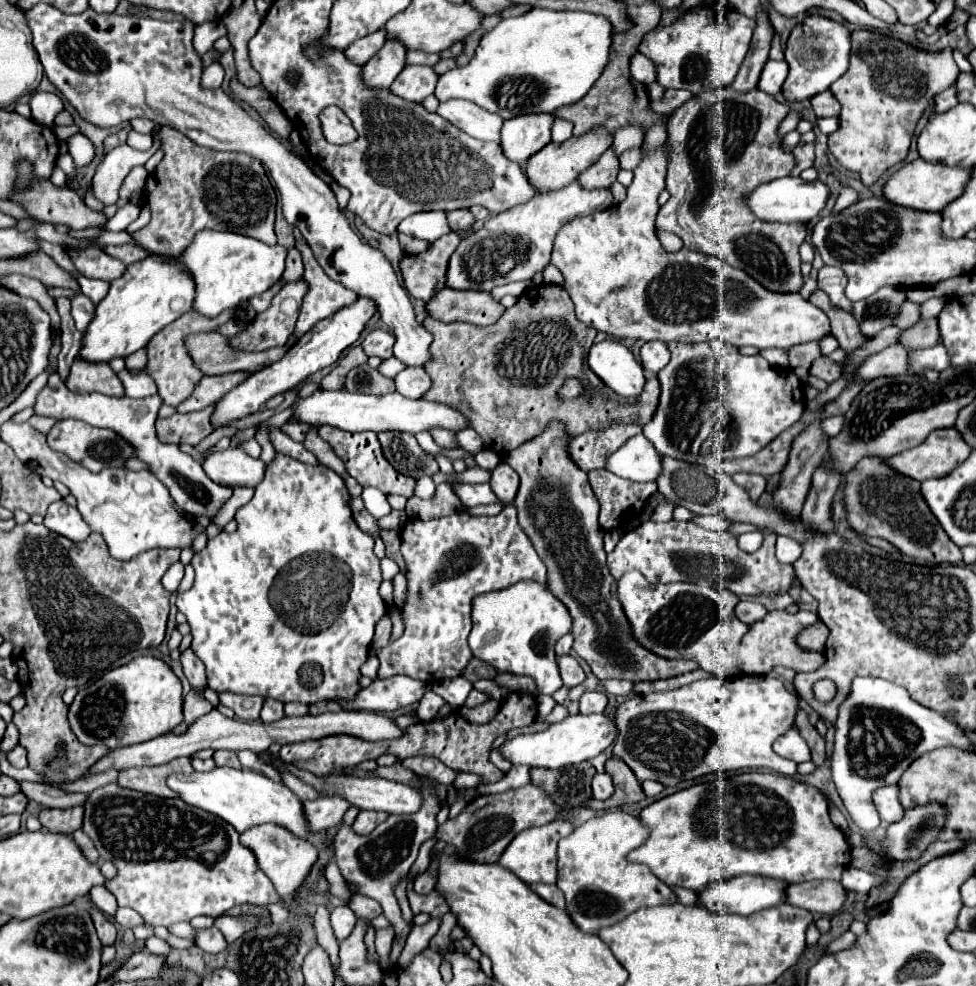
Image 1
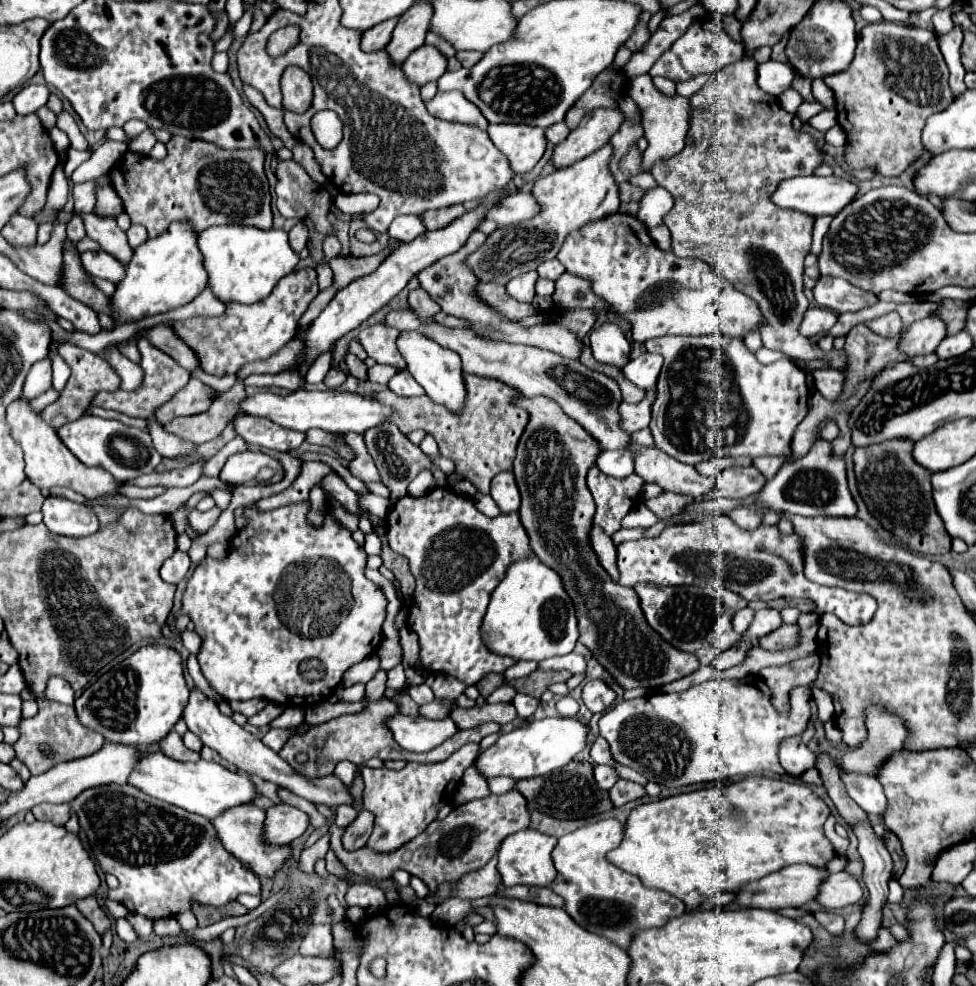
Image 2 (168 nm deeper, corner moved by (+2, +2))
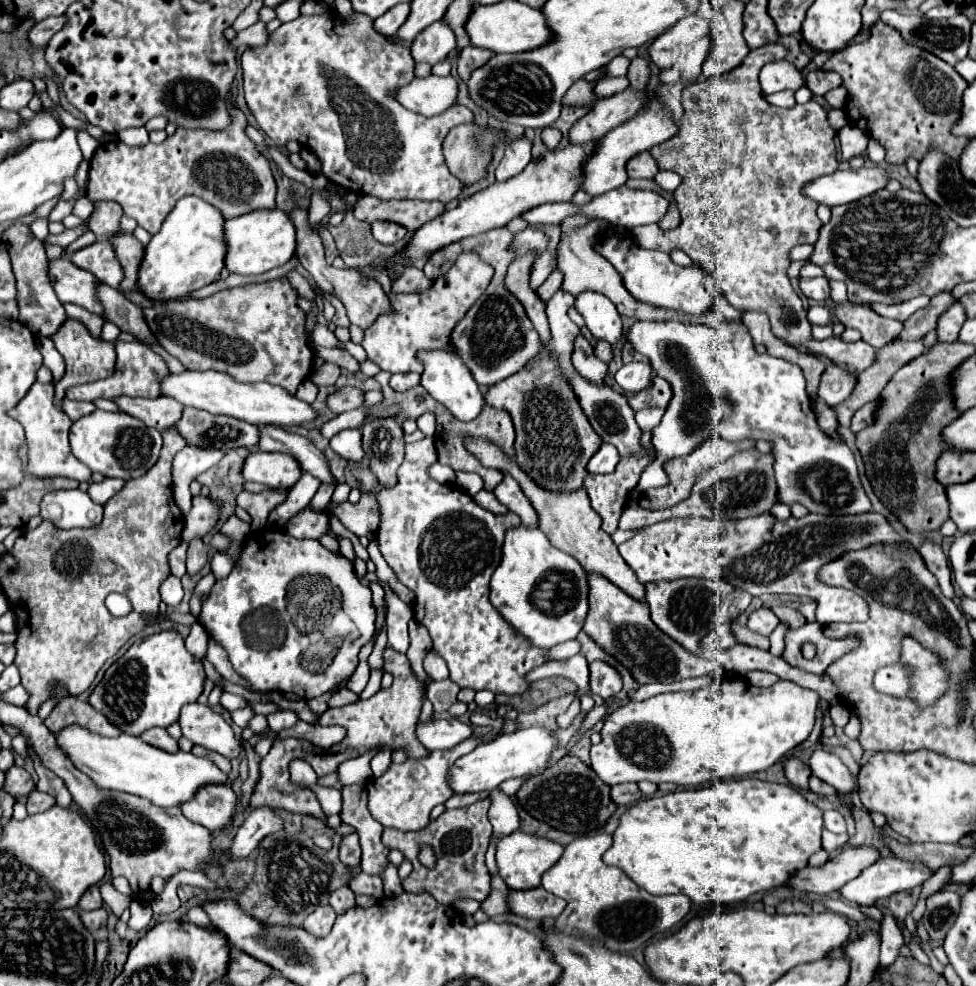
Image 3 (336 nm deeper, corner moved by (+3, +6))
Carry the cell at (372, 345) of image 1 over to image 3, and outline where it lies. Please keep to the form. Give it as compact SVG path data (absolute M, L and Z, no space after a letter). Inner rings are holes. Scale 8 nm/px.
M462 252L448 274L434 280L434 284L424 292L394 293L388 295L392 310L380 314L368 330L364 330L362 348L366 356L378 364L382 370L396 372L418 372L422 374L422 364L416 360L420 350L450 350L450 334L456 324L464 318L470 306L484 294L494 268L480 260L476 252Z

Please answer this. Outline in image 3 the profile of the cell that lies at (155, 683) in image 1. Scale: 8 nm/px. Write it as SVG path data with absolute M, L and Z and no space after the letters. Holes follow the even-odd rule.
M162 630L134 642L128 652L106 670L88 702L122 732L140 736L148 728L168 728L174 724L180 716L180 708L200 698L204 680L206 674L202 662L186 650L182 634L176 630Z

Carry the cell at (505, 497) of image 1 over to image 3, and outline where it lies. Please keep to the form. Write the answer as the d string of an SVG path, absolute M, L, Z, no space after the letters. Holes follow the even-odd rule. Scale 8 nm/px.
M506 474L504 480L500 482L500 486L494 490L496 498L514 514L520 516L522 524L524 526L538 526L538 516L536 516L536 510L532 508L530 500L524 496L520 484L510 476Z

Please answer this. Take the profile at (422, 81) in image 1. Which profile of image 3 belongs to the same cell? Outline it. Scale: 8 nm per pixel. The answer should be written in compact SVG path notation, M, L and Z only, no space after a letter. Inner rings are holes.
M440 20L432 22L414 38L410 54L416 62L428 62L432 66L436 62L442 62L454 48L456 48L454 32L448 28L444 20Z

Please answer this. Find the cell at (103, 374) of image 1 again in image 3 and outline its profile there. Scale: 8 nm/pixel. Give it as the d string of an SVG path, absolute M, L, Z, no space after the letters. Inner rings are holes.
M66 318L66 322L60 326L60 330L56 334L52 334L52 342L54 342L56 350L64 356L64 362L66 362L66 374L56 384L56 400L54 400L56 406L60 406L64 394L66 394L66 388L70 388L74 384L96 382L96 380L102 380L106 376L112 376L114 364L116 364L114 344L100 340L100 338L94 338L80 320Z

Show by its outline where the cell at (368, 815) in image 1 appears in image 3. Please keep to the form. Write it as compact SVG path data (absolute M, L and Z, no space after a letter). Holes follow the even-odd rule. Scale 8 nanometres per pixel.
M350 834L350 836L342 838L340 862L344 866L348 866L348 868L360 866L360 842L358 842L358 834Z

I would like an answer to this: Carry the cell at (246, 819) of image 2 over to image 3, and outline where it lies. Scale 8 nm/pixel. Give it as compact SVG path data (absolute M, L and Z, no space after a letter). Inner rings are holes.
M206 784L180 810L188 820L202 824L210 832L218 832L226 824L230 826L236 814L236 794L230 784Z

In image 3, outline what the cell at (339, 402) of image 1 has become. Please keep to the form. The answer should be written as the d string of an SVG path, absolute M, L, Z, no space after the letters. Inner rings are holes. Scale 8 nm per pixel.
M184 370L180 374L168 374L160 380L160 394L178 400L182 406L192 406L198 410L206 410L210 414L226 414L250 424L276 424L276 426L300 426L302 422L314 420L316 412L310 404L298 400L288 394L284 388L258 382L258 384L240 384L232 380L232 376L216 370ZM220 410L250 410L250 412L220 412Z

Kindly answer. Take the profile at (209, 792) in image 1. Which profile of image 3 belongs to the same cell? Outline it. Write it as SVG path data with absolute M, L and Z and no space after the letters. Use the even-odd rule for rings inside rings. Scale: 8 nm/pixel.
M70 724L60 732L52 732L56 746L66 752L68 760L84 772L98 788L128 792L150 800L156 806L170 808L190 800L194 792L204 784L226 784L228 776L206 758L198 758L192 752L164 752L150 744L144 744L138 736L120 734L106 738L94 732L86 732L78 724Z

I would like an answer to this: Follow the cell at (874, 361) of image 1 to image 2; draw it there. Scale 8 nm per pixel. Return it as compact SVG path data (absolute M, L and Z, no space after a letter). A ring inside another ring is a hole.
M923 318L913 322L901 336L899 352L905 354L909 360L915 356L931 354L937 344L945 338L945 324L937 318Z

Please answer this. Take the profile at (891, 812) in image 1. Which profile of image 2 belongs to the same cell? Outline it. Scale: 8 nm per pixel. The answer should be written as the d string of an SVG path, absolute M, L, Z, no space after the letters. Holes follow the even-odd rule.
M841 772L841 780L847 788L847 794L867 812L883 816L887 808L885 790L881 788L881 782L873 776L865 774L853 774L853 772Z

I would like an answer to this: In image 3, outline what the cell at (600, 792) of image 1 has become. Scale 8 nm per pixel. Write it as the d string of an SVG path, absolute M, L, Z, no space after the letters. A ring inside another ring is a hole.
M734 676L694 692L626 702L606 716L602 740L590 750L592 770L608 786L640 780L692 786L762 772L810 736L818 700L816 692L788 680L758 688Z

